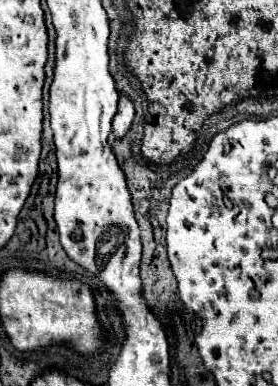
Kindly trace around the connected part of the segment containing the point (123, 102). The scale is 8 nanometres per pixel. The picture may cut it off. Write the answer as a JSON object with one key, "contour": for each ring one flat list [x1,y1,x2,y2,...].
{"contour":[[119,92,117,114,113,118,113,134,115,134,115,138,123,138,129,132,133,118,135,118,135,106,133,106,131,98,125,96,123,92]]}

